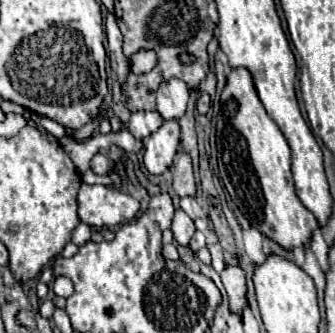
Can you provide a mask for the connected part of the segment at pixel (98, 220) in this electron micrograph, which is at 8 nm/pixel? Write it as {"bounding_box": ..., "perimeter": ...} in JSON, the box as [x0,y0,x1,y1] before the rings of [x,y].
{"bounding_box":[77,185,139,227],"perimeter":[[[81,185],[77,215],[89,227],[115,227],[137,217],[139,201],[125,191],[107,185]]]}

